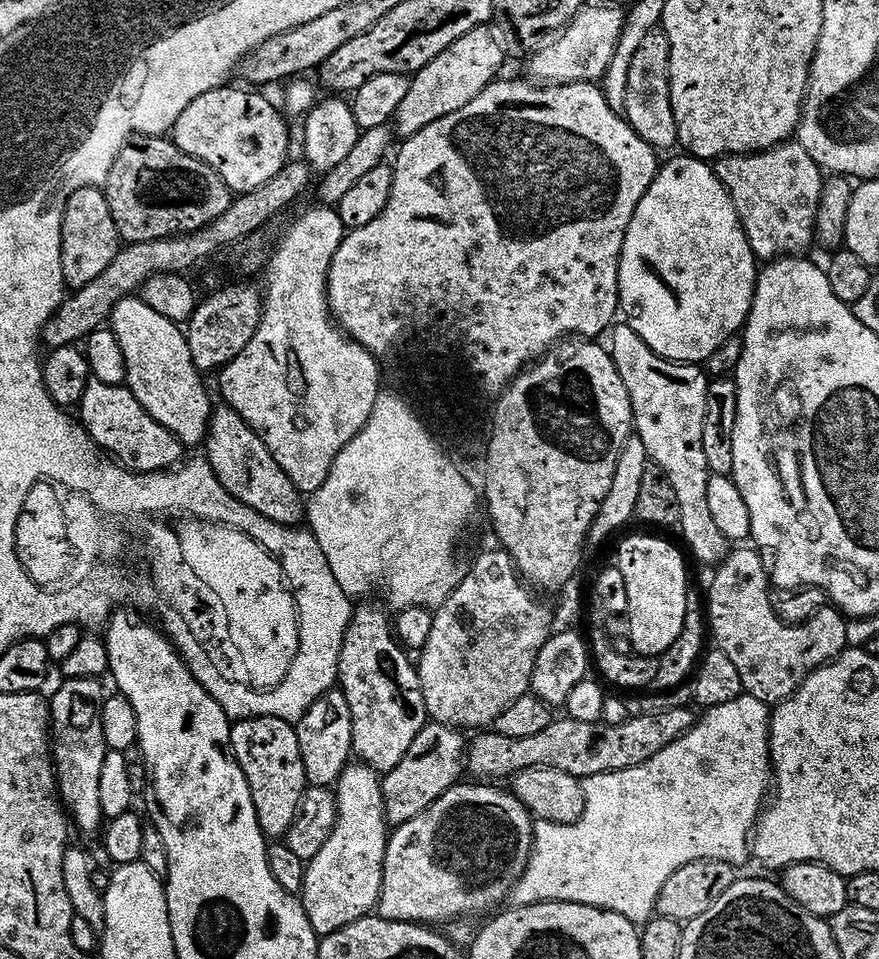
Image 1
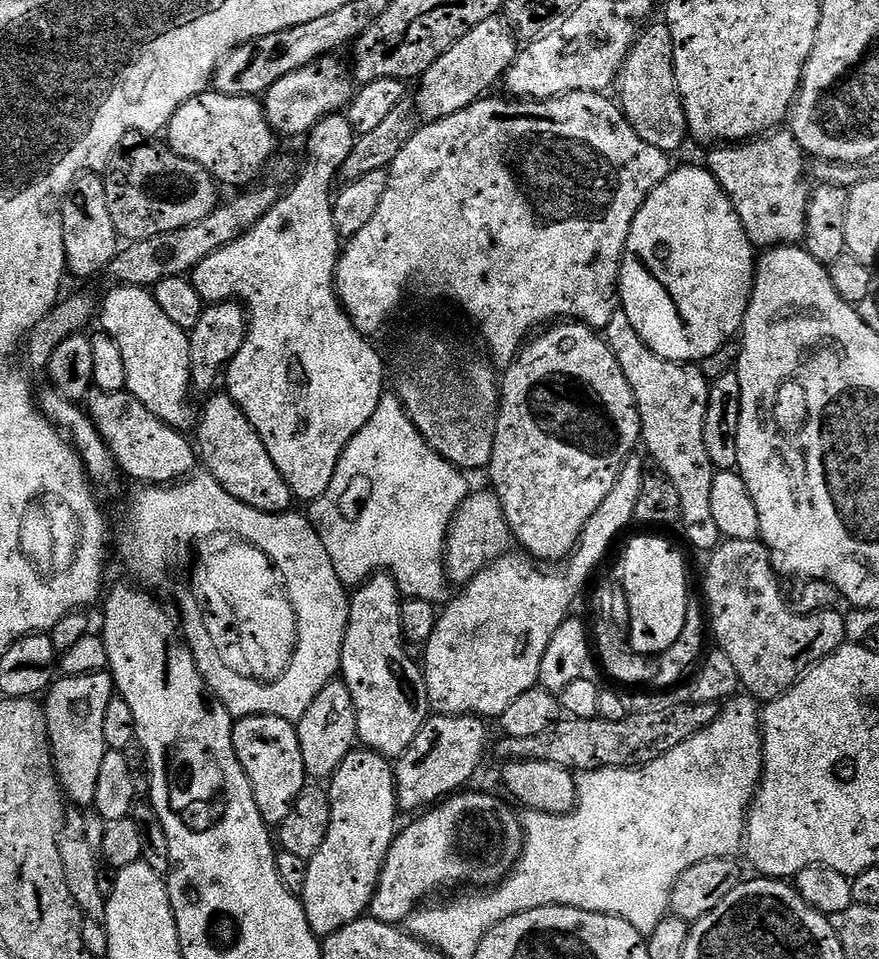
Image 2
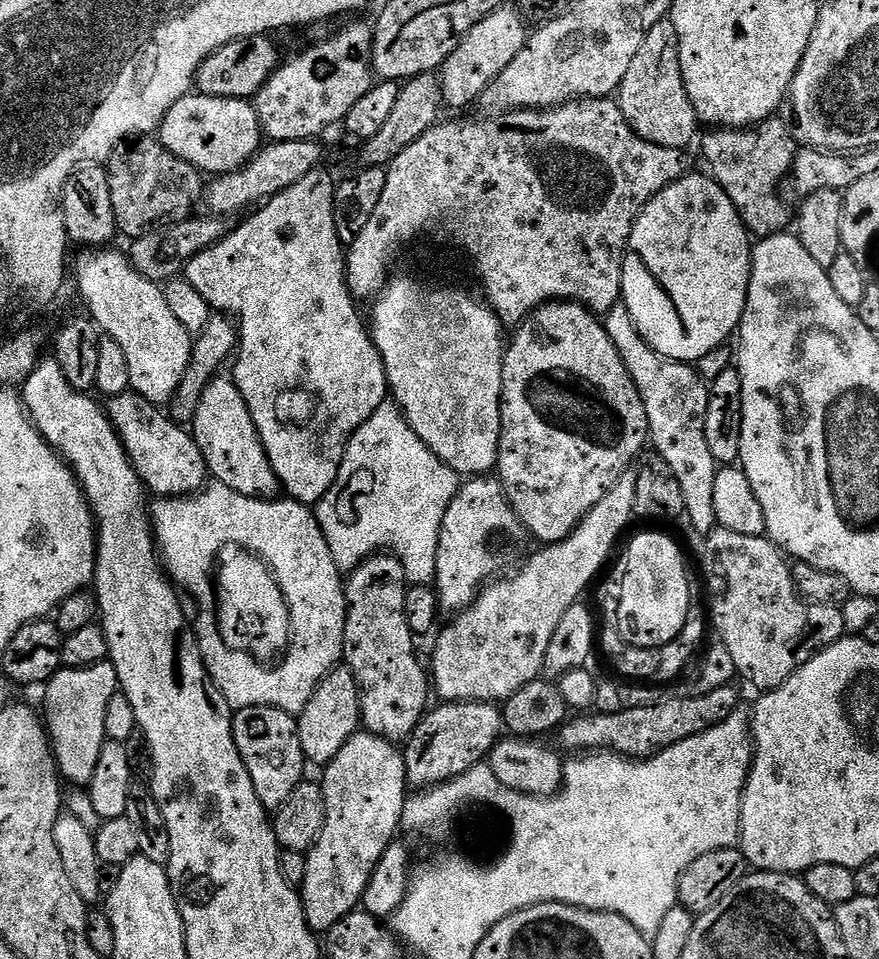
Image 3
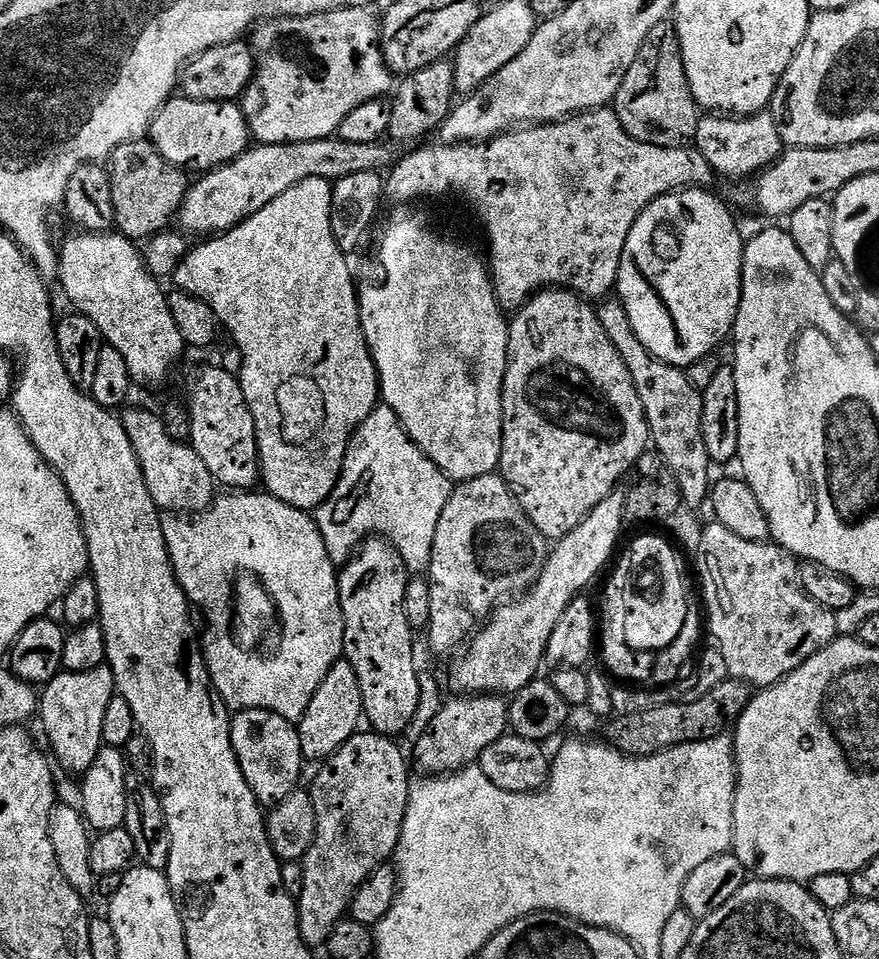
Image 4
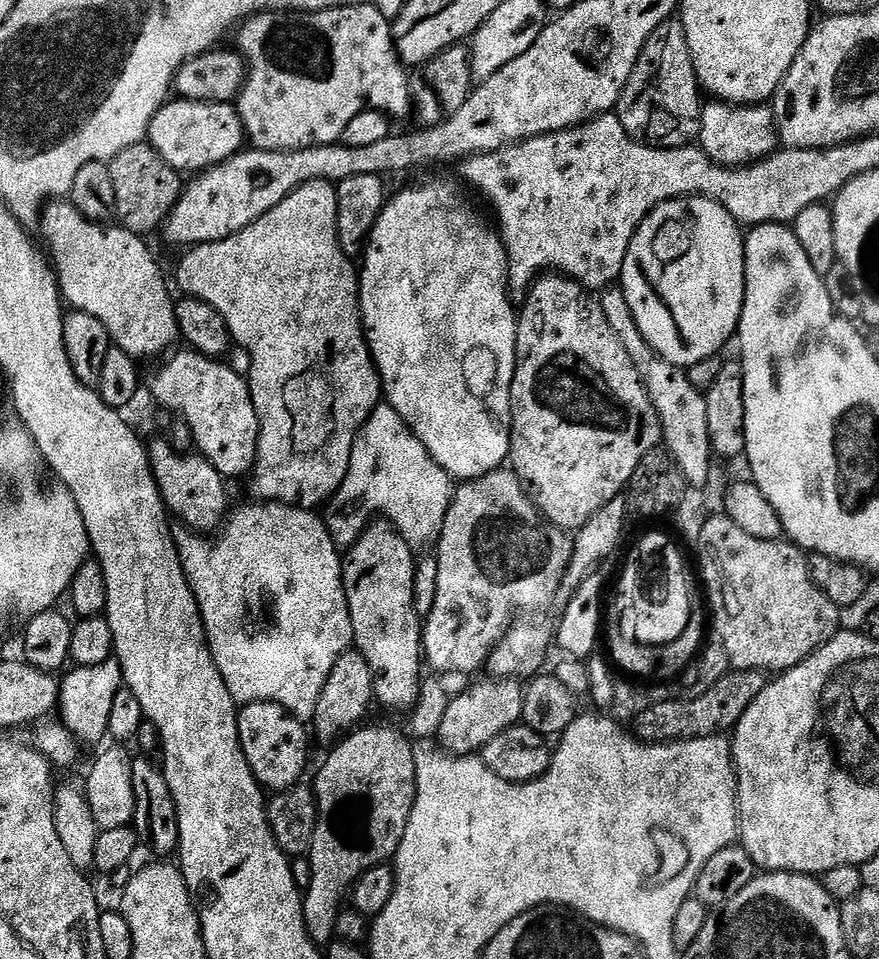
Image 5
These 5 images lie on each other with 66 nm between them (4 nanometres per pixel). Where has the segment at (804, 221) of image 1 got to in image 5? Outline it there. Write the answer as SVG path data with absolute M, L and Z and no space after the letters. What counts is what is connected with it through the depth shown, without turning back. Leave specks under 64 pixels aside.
M723 102L708 103L705 103L700 109L698 147L715 164L747 166L772 155L777 147L778 137L767 107L741 106Z

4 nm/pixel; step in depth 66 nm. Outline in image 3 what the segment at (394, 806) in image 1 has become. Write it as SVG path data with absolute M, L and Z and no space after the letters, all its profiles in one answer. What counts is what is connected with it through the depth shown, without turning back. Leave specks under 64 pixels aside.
M444 702L439 706L441 708L433 707L425 715L403 749L408 784L416 790L427 790L454 780L474 766L485 763L505 731L501 709L493 703Z

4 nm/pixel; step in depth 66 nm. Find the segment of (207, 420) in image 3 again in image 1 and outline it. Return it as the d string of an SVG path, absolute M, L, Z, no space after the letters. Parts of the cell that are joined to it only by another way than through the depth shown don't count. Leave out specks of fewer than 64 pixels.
M220 406L213 411L212 420L208 423L207 448L206 459L213 467L214 474L238 502L245 503L270 521L285 526L299 525L305 519L305 497L294 486L294 482L290 482L282 466L274 462L274 454L270 454L266 442L258 438L254 429L233 408Z

